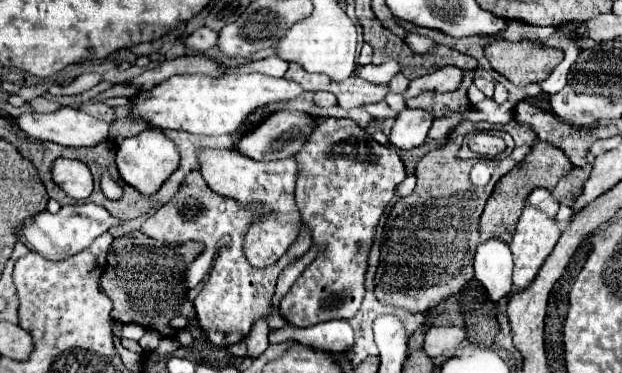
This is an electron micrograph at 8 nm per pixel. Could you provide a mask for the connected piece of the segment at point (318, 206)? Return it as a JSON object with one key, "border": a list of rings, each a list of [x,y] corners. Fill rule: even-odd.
{"border":[[[316,118],[316,130],[308,136],[308,142],[294,158],[298,162],[296,204],[302,214],[302,222],[312,234],[312,242],[324,246],[326,250],[298,276],[290,292],[284,296],[280,312],[288,324],[298,328],[308,328],[332,318],[348,320],[360,310],[372,236],[386,204],[394,198],[394,188],[406,178],[404,164],[394,148],[374,142],[372,136],[364,128],[356,126],[352,120],[336,118]]]}

